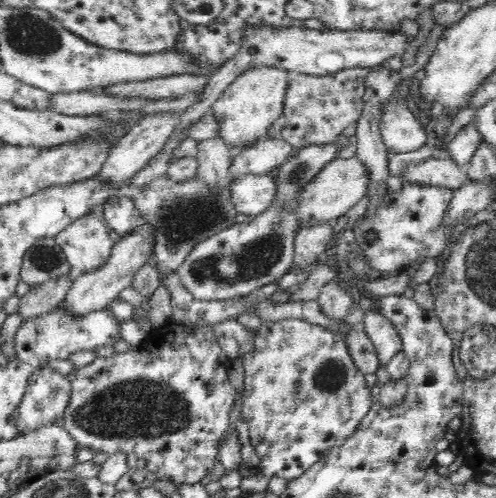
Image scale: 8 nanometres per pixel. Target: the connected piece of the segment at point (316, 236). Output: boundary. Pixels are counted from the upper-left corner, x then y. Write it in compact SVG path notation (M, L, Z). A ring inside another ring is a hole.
M322 222L298 230L294 239L294 260L292 268L308 270L317 263L318 256L326 251L333 232L334 222Z

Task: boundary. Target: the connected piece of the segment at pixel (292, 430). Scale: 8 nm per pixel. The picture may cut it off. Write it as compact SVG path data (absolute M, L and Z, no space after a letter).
M295 318L263 321L259 331L254 336L253 350L247 352L242 357L242 364L244 364L245 379L240 414L241 418L248 424L249 439L255 448L256 454L260 457L258 473L266 478L278 477L290 482L298 477L302 477L312 466L315 466L321 461L322 458L327 458L333 449L337 449L346 440L349 440L352 434L356 432L358 426L360 426L360 422L370 412L370 408L372 408L373 397L370 393L370 387L366 386L364 373L360 372L360 369L358 369L350 354L345 336L340 333L334 333L331 329L324 328L323 326L312 324L312 322Z

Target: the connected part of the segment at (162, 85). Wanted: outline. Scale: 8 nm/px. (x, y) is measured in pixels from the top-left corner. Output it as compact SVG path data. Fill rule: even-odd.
M170 76L144 82L121 82L102 89L104 95L120 98L174 98L188 91L199 91L206 86L209 77Z

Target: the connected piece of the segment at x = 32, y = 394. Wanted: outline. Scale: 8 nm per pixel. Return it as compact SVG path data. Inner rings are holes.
M52 367L34 370L28 377L25 395L16 414L20 435L32 432L40 425L62 423L70 393L67 377Z

